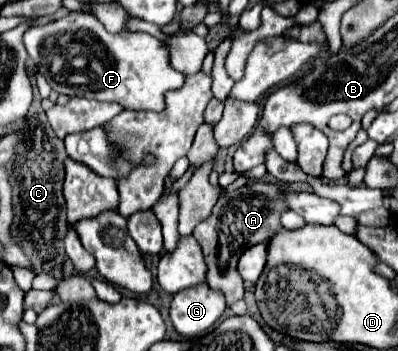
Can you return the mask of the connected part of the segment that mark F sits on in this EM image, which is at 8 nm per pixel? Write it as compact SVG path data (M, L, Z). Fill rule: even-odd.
M64 16L44 26L34 26L24 34L24 46L32 62L36 62L38 70L46 76L52 90L66 96L84 96L90 100L104 100L124 104L124 110L164 110L164 96L170 90L182 88L186 74L172 68L170 50L166 44L144 32L120 32L110 34L94 16Z

